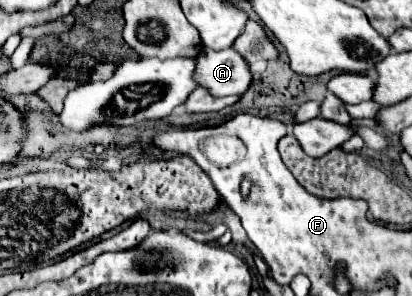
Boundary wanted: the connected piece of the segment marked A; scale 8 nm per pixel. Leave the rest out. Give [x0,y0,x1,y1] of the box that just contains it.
[196,49,252,97]

